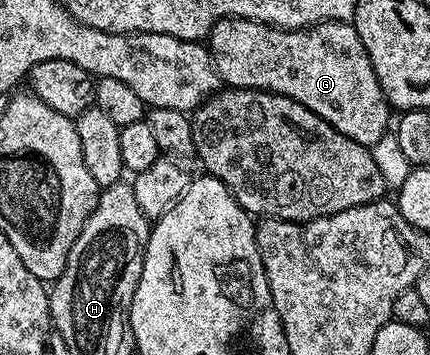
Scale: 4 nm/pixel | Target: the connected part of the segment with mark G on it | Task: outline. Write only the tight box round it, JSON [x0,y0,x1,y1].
[209,19,393,149]

